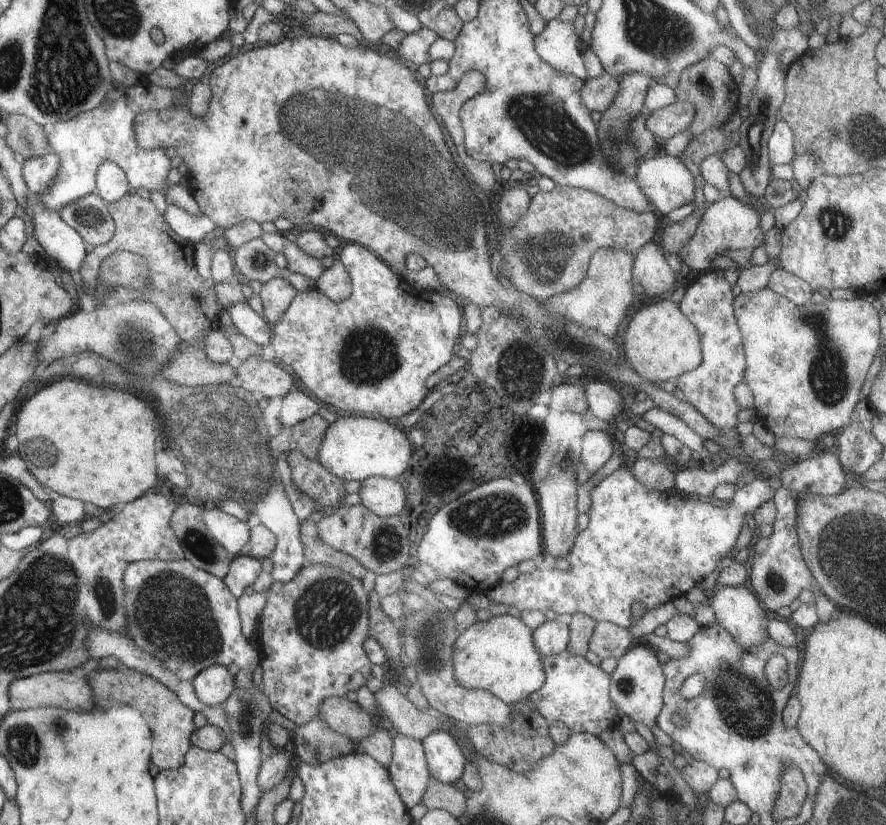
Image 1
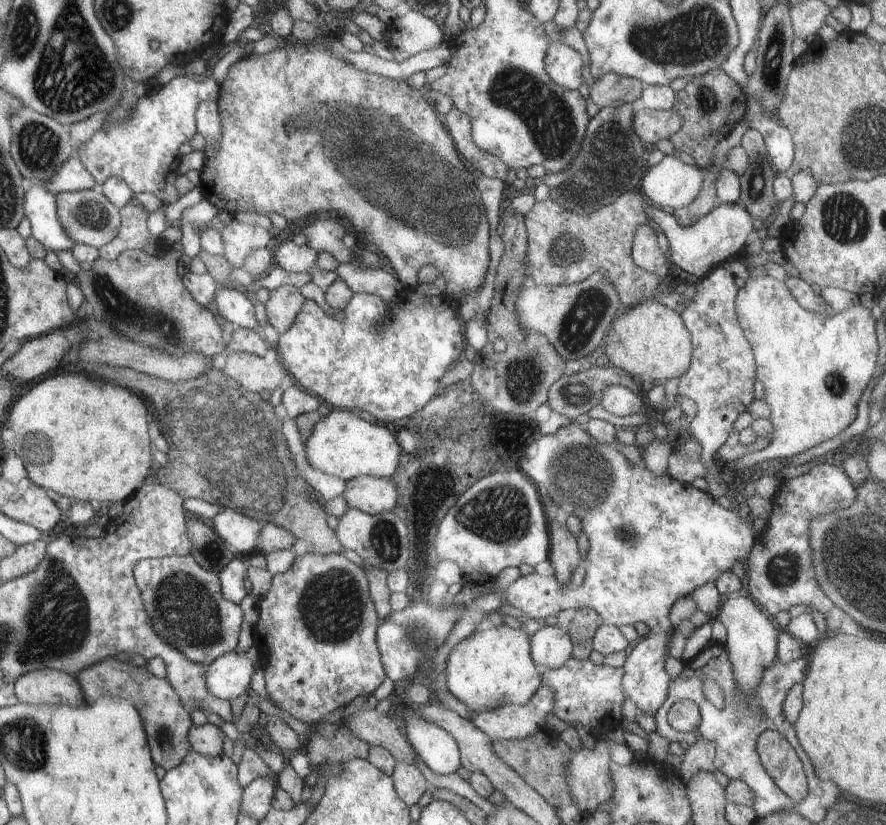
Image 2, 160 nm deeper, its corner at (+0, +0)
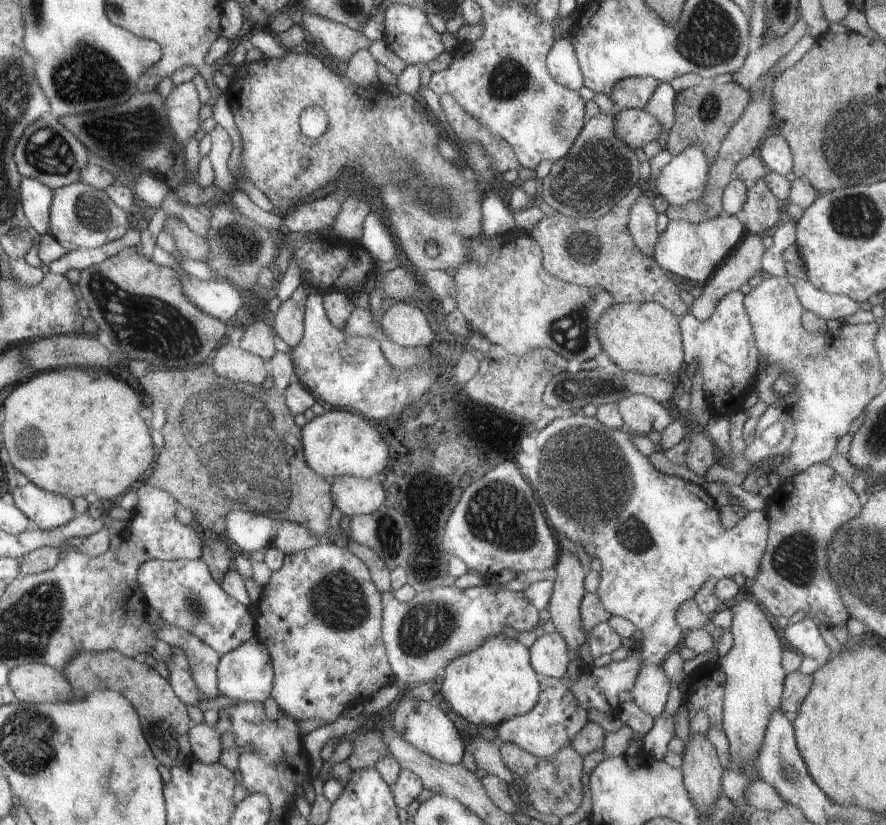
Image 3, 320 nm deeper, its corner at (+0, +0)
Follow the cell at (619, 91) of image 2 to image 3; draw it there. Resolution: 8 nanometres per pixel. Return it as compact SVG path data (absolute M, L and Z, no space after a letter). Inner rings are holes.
M630 77L619 81L609 94L615 115L626 109L644 109L659 84L652 77Z

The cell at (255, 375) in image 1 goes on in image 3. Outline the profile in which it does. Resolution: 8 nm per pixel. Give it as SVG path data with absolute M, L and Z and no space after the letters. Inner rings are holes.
M224 342L218 349L212 365L217 375L232 382L261 385L266 378L264 360L242 347L234 348L230 342Z

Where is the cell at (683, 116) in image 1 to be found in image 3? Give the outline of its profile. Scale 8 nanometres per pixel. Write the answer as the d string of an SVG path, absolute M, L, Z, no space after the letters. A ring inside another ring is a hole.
M626 109L614 118L615 135L634 150L652 142L664 129L664 125L645 109Z

